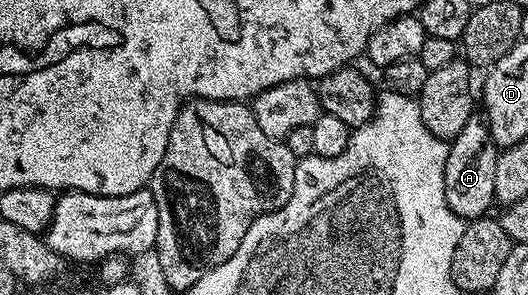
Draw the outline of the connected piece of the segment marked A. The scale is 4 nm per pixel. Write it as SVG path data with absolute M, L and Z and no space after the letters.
M471 119L455 135L449 145L449 154L445 164L443 175L443 187L447 207L455 216L468 223L477 220L478 217L486 216L489 208L495 205L495 163L497 162L498 146L493 144L489 127L484 120Z

